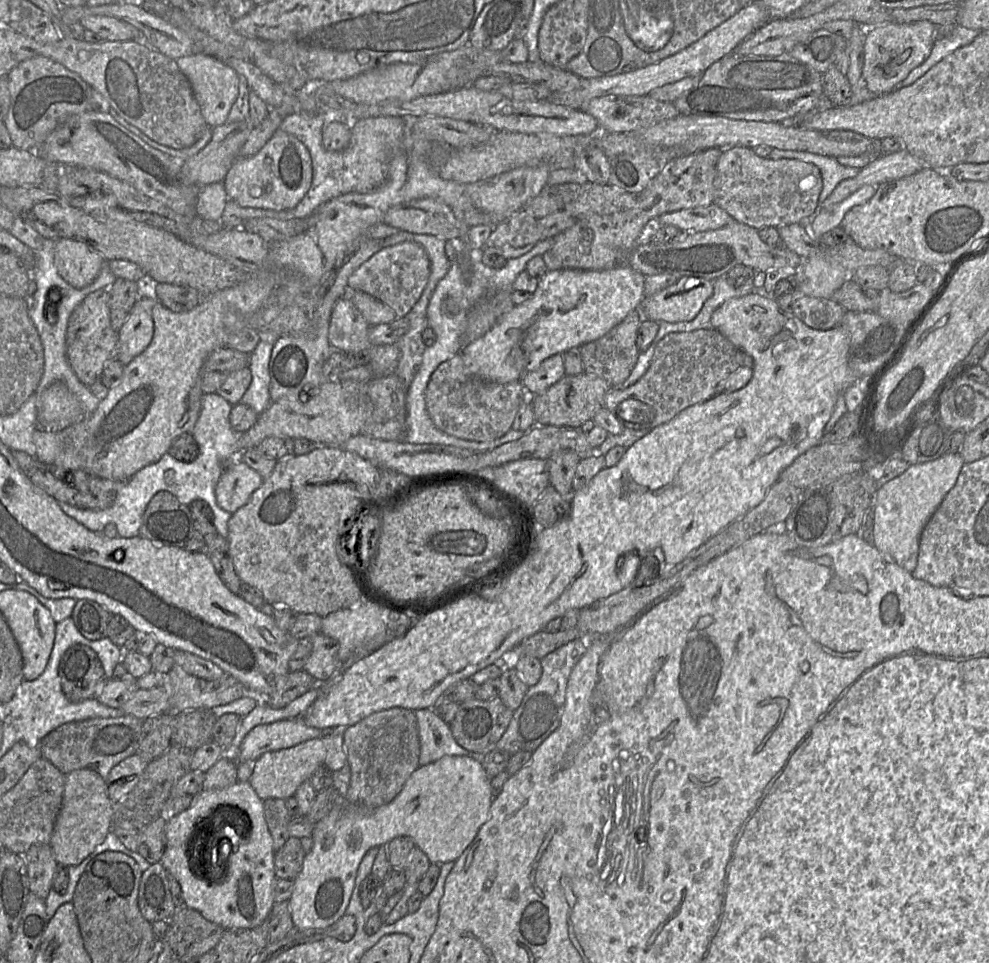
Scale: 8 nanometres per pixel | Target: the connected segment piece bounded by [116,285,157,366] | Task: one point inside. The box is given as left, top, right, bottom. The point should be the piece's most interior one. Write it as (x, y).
(135, 335)

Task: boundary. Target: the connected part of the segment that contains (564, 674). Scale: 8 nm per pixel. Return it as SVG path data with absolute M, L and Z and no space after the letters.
M576 639L557 648L543 657L542 674L539 682L528 690L513 716L507 730L495 748L513 755L520 751L534 752L535 749L560 725L564 712L566 689L570 674L587 651L587 642Z

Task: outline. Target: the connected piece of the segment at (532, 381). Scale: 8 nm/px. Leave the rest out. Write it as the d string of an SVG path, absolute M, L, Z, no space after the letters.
M555 354L545 359L540 366L522 379L521 383L529 396L544 393L550 386L565 376L562 354Z

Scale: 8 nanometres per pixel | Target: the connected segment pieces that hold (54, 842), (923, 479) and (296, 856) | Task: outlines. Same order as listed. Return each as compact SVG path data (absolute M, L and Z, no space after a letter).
M79 769L65 775L62 805L49 841L58 865L64 867L80 864L101 844L112 829L114 804L107 793L105 780L90 769Z
M944 453L939 458L921 464L910 465L901 475L884 484L874 497L874 546L884 555L889 555L894 563L912 573L917 566L920 537L923 529L936 512L946 494L957 481L964 465L959 453Z
M290 836L285 844L275 851L276 879L294 880L302 869L305 855L300 839Z

